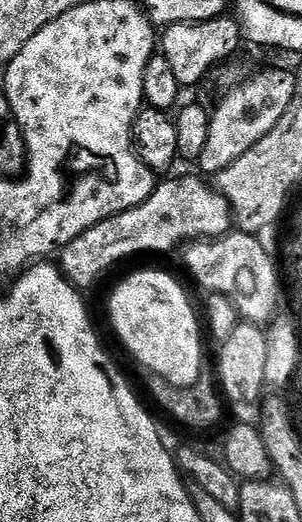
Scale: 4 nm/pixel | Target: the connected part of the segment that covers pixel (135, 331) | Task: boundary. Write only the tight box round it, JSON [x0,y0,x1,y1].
[108,272,204,388]

